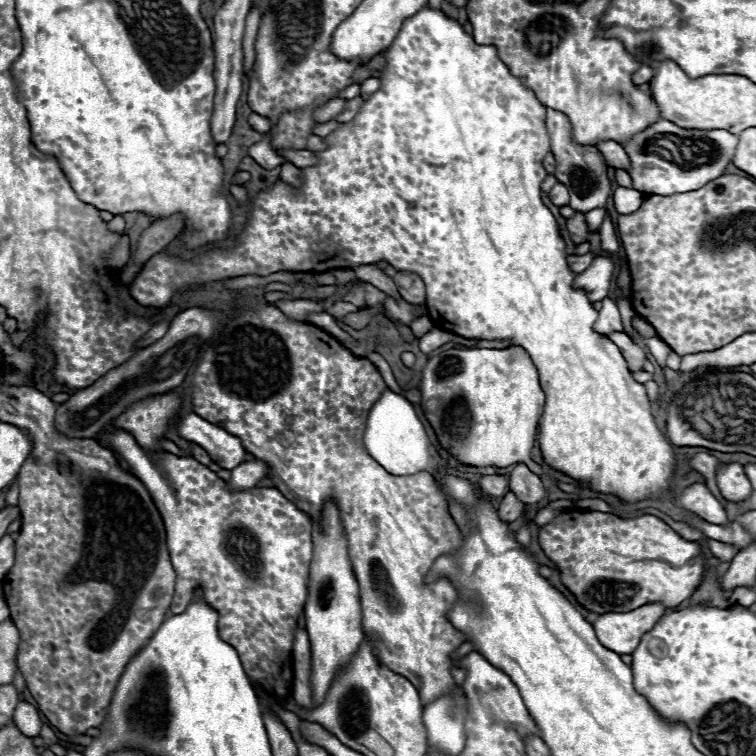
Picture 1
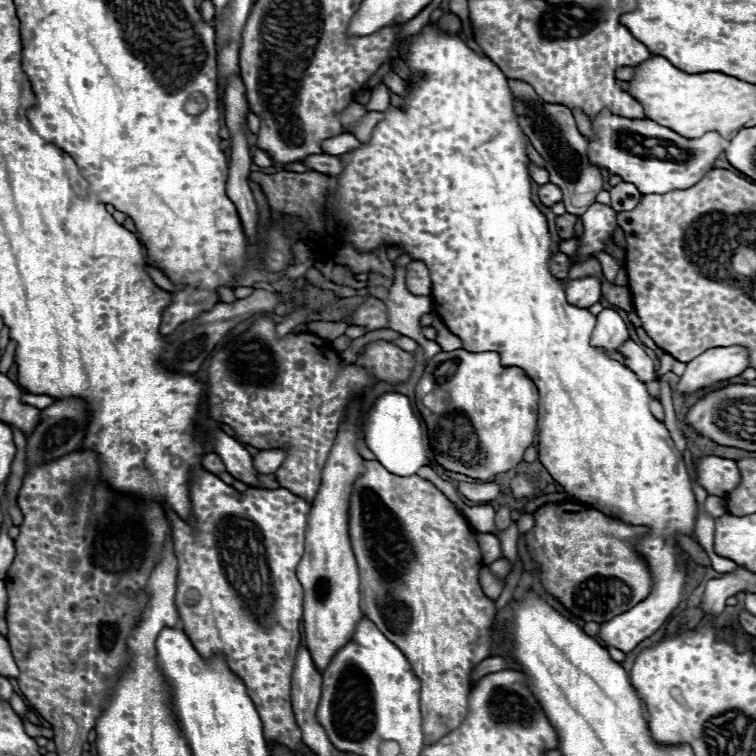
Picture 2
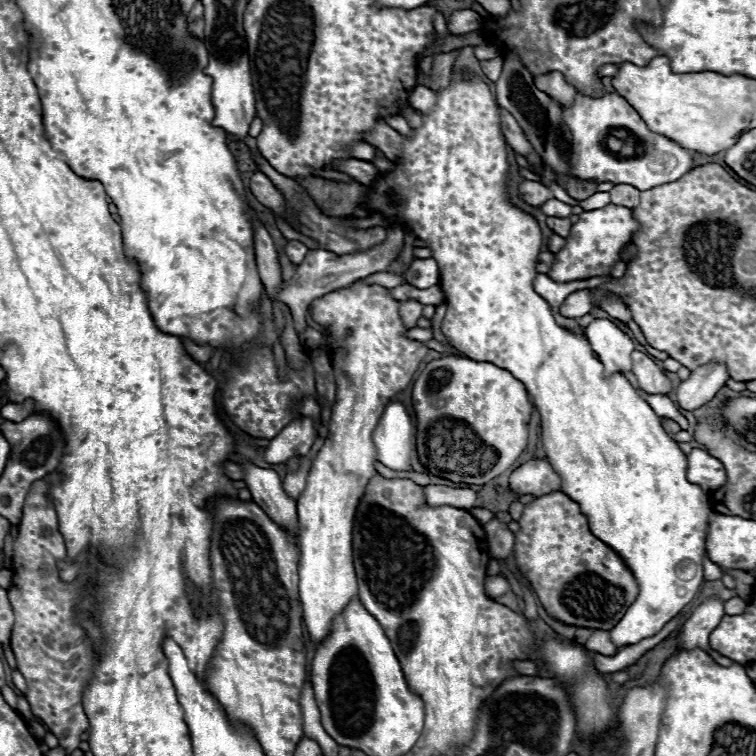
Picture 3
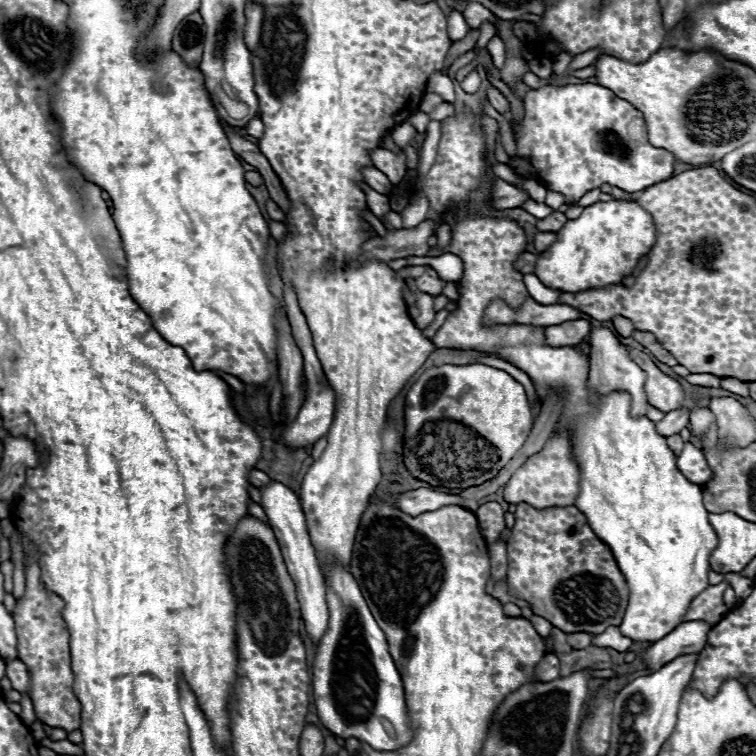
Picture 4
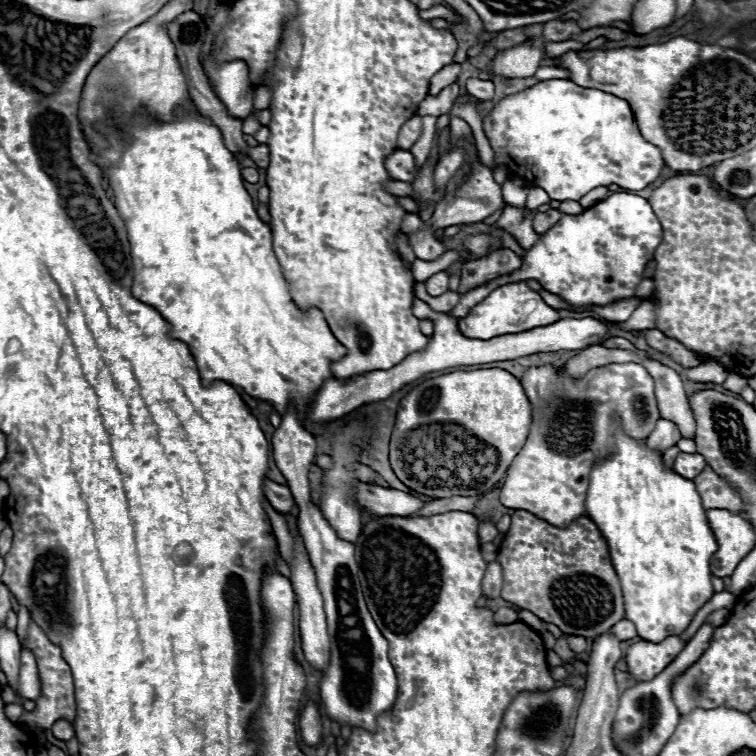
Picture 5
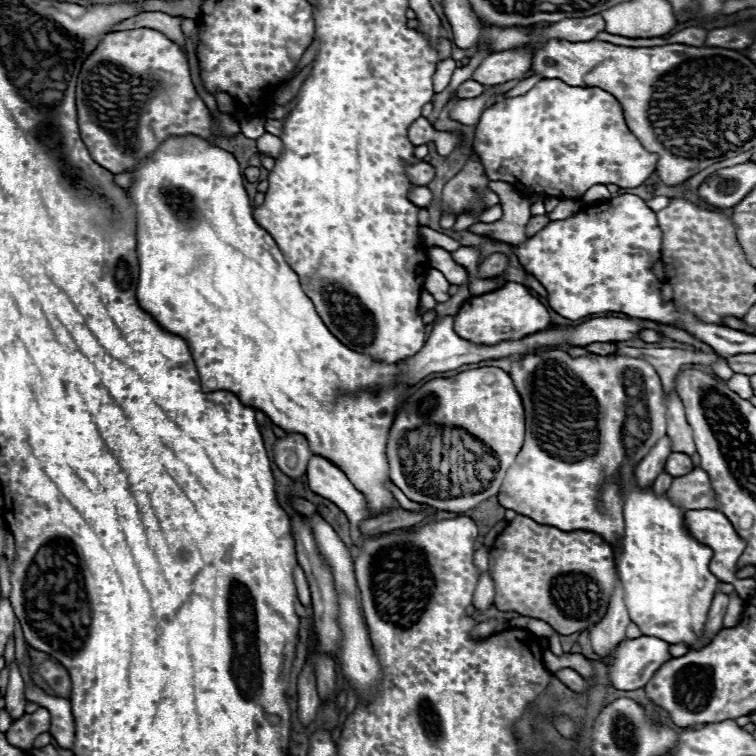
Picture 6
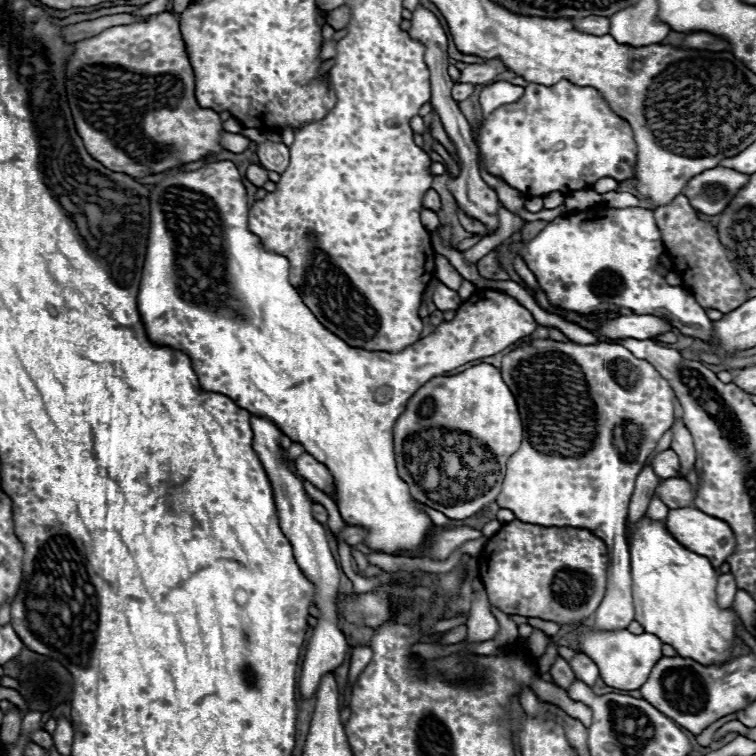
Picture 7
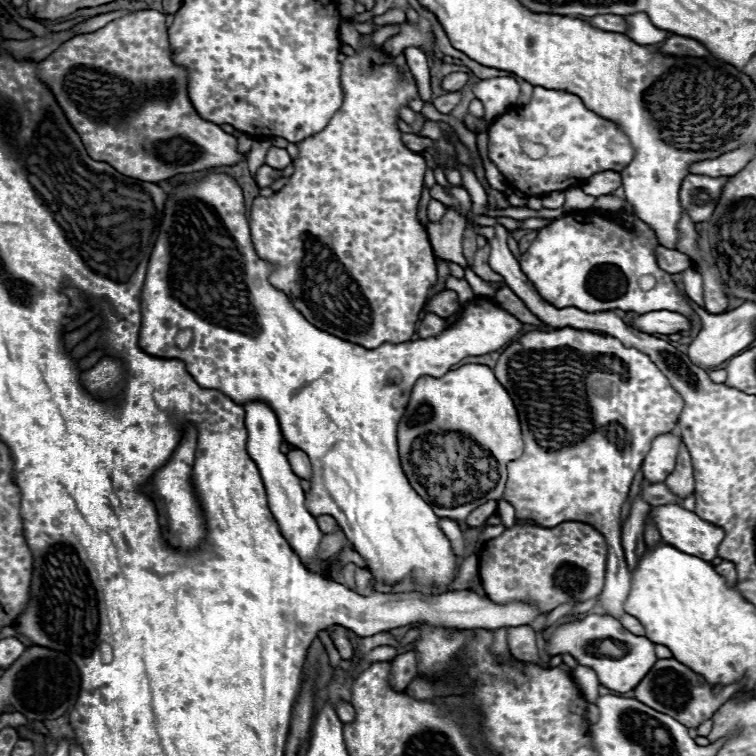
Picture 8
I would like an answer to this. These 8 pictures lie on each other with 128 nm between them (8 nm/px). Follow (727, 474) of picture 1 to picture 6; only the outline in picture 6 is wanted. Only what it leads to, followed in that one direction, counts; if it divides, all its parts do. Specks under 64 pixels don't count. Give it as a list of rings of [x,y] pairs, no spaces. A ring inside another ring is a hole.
[[[672,452],[666,460],[666,472],[670,472],[672,476],[680,476],[680,474],[690,474],[694,470],[694,464],[690,460],[688,454],[682,452]]]

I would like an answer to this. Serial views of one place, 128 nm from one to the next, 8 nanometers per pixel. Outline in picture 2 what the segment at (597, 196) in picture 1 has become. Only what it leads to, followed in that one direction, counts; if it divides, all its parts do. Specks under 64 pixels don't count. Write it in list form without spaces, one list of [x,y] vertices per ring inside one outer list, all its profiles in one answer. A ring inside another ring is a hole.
[[[508,80],[508,86],[516,98],[514,106],[516,106],[516,114],[520,118],[520,126],[528,134],[532,146],[546,160],[546,170],[550,172],[550,182],[560,186],[564,192],[562,202],[566,206],[566,212],[582,216],[584,210],[588,210],[588,206],[592,206],[596,196],[604,190],[602,188],[602,184],[604,184],[602,170],[598,166],[594,166],[588,158],[588,140],[578,132],[578,128],[574,124],[574,116],[566,106],[556,106],[556,104],[544,102],[532,90],[532,86],[528,86],[526,82]]]

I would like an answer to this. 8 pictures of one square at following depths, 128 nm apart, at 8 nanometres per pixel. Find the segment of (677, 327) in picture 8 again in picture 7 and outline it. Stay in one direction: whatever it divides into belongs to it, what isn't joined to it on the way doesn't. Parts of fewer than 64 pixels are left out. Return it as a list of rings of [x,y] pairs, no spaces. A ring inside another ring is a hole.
[[[630,314],[630,316],[618,316],[612,320],[602,322],[594,334],[608,338],[608,340],[622,340],[622,338],[654,338],[662,332],[670,332],[670,322],[656,318],[652,314]]]

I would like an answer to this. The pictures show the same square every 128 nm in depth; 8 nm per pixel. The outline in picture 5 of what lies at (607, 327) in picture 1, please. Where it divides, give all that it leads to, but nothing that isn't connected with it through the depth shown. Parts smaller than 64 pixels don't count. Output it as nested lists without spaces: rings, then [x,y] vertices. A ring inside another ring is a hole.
[[[624,362],[592,368],[578,382],[564,378],[562,370],[552,366],[528,368],[520,382],[532,404],[532,428],[524,448],[508,470],[508,478],[500,490],[500,502],[506,508],[528,510],[554,526],[566,526],[580,514],[586,514],[584,498],[590,468],[600,456],[614,450],[616,422],[612,422],[612,414],[618,412],[622,418],[620,426],[632,438],[648,438],[654,430],[660,420],[654,380],[644,366]]]

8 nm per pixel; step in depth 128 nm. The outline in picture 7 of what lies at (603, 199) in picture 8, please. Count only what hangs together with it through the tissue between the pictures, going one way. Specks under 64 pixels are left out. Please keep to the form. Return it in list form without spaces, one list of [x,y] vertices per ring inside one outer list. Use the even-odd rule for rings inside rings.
[[[606,192],[602,198],[610,208],[624,208],[624,206],[640,206],[640,208],[648,208],[648,210],[654,208],[654,204],[650,200],[642,200],[634,194],[628,194],[628,192],[622,192],[622,194]]]

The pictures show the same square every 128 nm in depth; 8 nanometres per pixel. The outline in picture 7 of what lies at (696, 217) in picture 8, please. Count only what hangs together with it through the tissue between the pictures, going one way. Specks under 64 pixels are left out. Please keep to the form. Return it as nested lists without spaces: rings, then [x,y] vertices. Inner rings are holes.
[[[716,166],[694,176],[684,194],[698,212],[714,216],[720,214],[736,192],[748,184],[748,178],[750,174]]]

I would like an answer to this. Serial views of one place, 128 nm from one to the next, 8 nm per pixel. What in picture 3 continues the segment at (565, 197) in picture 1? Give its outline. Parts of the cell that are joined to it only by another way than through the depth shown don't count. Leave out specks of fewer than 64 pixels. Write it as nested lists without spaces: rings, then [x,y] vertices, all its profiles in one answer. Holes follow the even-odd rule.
[[[526,180],[526,182],[522,182],[518,186],[518,190],[520,190],[522,198],[528,204],[532,204],[532,206],[540,206],[540,204],[544,204],[544,202],[548,202],[548,200],[554,198],[552,192],[550,192],[550,188],[546,188],[542,182],[530,182],[530,180]]]

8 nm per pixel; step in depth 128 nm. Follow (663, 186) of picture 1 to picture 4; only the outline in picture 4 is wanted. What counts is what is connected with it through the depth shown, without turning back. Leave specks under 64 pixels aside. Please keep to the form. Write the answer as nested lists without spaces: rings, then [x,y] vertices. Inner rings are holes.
[[[566,84],[560,88],[544,86],[540,90],[530,90],[524,98],[524,118],[518,126],[512,126],[512,130],[518,156],[528,158],[546,188],[564,194],[568,204],[576,204],[586,192],[600,188],[602,184],[610,184],[626,192],[638,192],[674,176],[674,154],[664,148],[654,148],[648,142],[640,110],[598,84]]]

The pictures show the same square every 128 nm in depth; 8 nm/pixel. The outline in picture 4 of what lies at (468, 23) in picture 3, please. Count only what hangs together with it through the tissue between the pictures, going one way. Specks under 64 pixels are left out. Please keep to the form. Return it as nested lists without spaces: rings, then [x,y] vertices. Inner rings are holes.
[[[452,10],[450,16],[448,16],[448,34],[450,34],[450,40],[456,42],[456,40],[462,40],[472,28],[466,24],[464,16],[458,12],[458,10]]]

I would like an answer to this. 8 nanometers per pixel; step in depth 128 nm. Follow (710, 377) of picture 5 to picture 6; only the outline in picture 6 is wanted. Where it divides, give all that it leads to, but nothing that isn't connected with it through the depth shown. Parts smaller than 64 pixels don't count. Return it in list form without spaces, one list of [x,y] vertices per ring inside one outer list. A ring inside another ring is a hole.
[[[718,360],[718,362],[710,364],[710,370],[712,370],[712,374],[714,374],[716,378],[720,378],[720,380],[728,380],[728,378],[734,374],[732,368],[730,368],[724,360]]]

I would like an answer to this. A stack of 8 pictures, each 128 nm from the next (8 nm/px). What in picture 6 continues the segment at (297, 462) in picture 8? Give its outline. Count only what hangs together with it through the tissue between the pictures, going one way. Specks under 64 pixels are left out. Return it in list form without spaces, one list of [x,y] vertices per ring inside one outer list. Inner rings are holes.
[[[322,456],[310,458],[306,476],[308,476],[310,490],[332,500],[348,516],[352,524],[352,542],[360,544],[358,524],[372,516],[366,496],[354,488],[354,484],[348,480],[348,476],[338,466],[334,466],[330,460]]]

